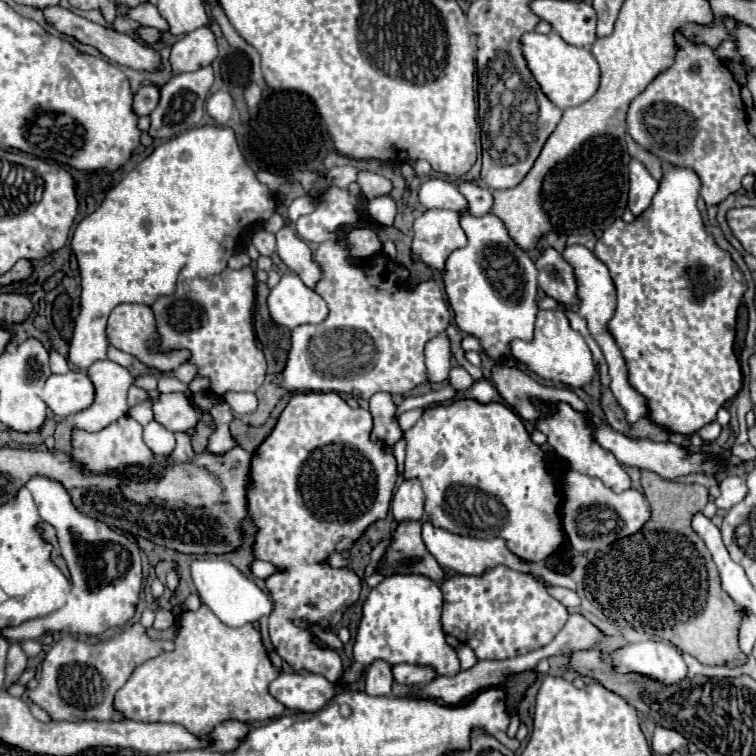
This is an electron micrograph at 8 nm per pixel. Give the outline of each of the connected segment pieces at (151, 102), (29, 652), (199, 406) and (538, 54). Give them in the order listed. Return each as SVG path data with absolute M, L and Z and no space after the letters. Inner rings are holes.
M144 84L134 92L134 100L132 100L132 112L136 112L136 116L148 116L160 98L160 86L158 84Z
M20 640L18 644L20 644L20 648L24 648L24 654L28 658L34 658L34 656L38 656L42 652L42 644L36 642L36 640Z
M194 392L190 402L196 406L196 410L204 410L204 412L210 412L210 408L214 408L206 392Z
M556 32L524 34L522 52L524 52L528 68L532 70L542 92L548 96L548 100L552 104L556 104L562 110L584 104L586 100L590 100L594 96L594 92L600 86L600 70L598 70L598 62L592 56L592 52L588 48L576 48L576 46L560 40L560 36L556 36Z

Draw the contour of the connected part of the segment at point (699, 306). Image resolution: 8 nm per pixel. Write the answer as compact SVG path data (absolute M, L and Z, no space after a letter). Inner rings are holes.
M662 164L662 170L664 170L664 178L662 178L662 184L652 200L652 206L642 214L638 216L634 222L630 224L624 224L622 220L616 220L612 226L608 226L604 230L604 234L598 238L596 242L596 248L594 248L594 254L596 258L600 258L608 270L610 270L610 276L612 276L612 282L616 286L616 294L618 294L618 306L616 306L616 312L612 316L612 320L608 322L608 332L614 336L620 352L624 354L626 362L628 362L628 380L630 384L648 398L648 406L650 406L650 412L648 416L662 428L670 430L670 432L686 432L686 434L694 434L698 428L702 428L704 424L710 424L716 420L716 412L718 408L722 408L722 404L726 400L730 400L732 396L736 396L736 392L740 390L742 386L742 374L740 374L740 364L732 352L732 344L734 344L734 328L736 328L736 312L738 312L738 304L740 304L740 298L742 294L746 292L746 284L744 284L744 278L742 278L742 272L738 270L738 266L734 264L734 260L730 258L728 252L720 250L714 242L714 238L704 230L704 224L702 224L702 218L700 218L700 212L696 208L696 198L698 198L698 190L700 190L700 182L698 182L698 176L692 172L692 170L686 170L686 168L672 168L670 164ZM698 272L702 272L702 280L696 280Z

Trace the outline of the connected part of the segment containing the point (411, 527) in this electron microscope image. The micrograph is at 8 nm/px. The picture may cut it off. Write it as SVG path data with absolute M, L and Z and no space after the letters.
M400 522L396 534L380 560L376 572L390 574L424 574L434 582L444 580L444 570L428 552L422 540L422 522Z

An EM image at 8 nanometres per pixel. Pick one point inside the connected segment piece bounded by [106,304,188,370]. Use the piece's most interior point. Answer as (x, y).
(130, 327)

